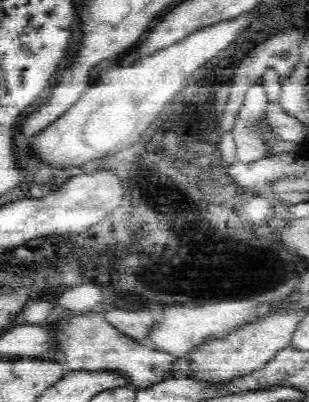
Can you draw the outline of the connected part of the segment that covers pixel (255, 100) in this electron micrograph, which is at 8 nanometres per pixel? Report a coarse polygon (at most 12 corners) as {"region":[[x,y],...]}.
{"region":[[246,88],[232,129],[237,161],[267,154],[257,135],[265,119],[266,89]]}

